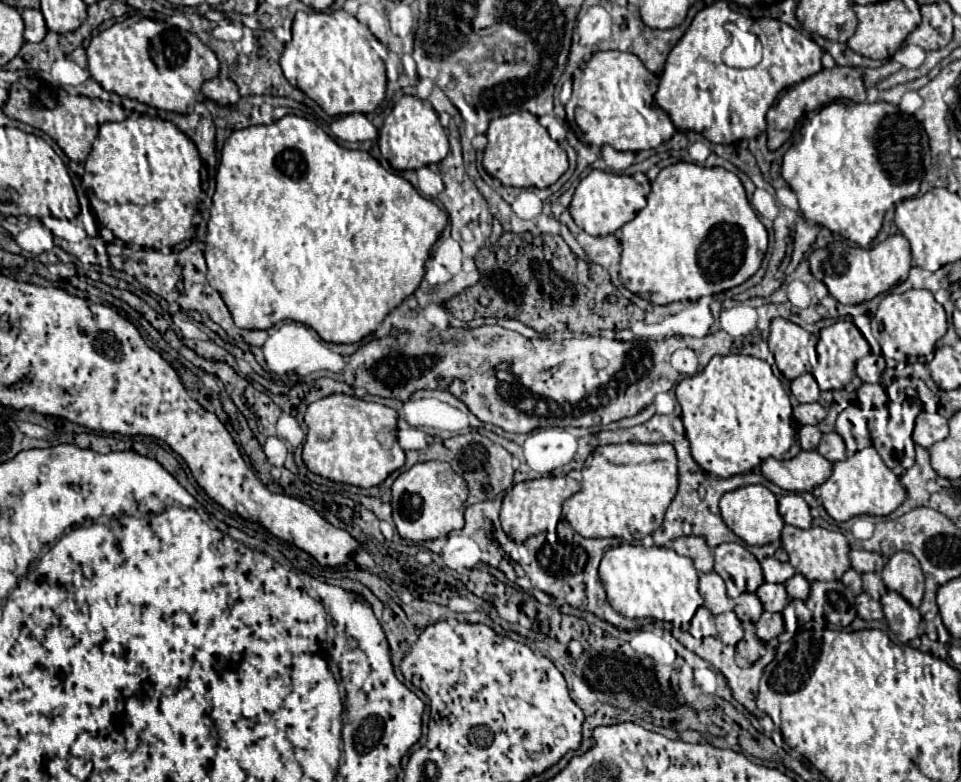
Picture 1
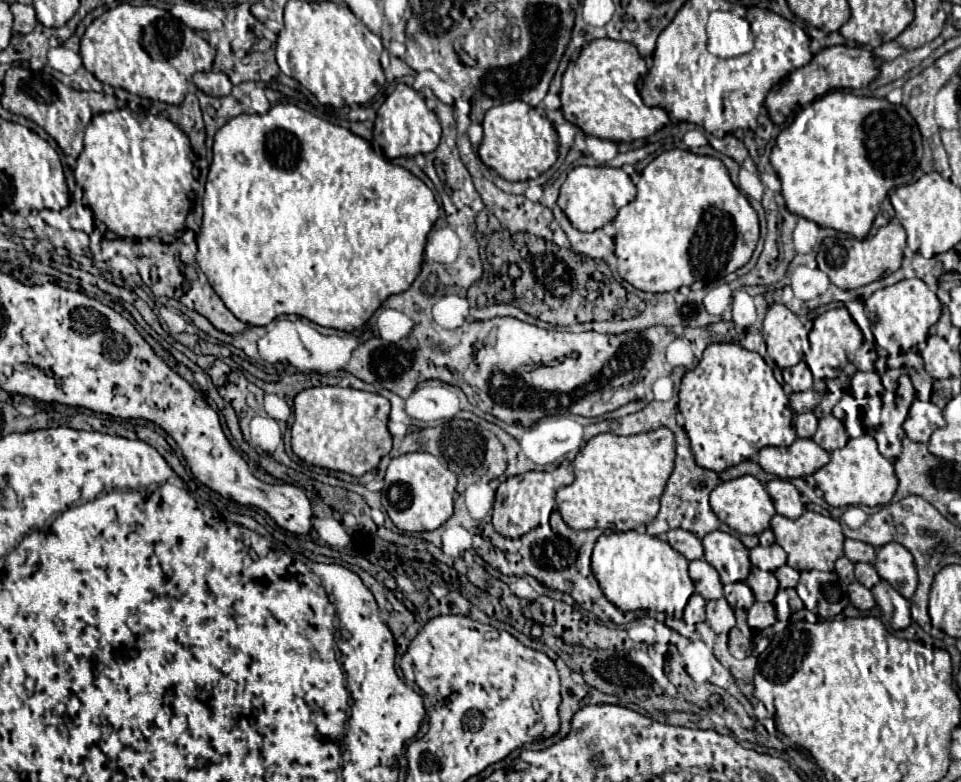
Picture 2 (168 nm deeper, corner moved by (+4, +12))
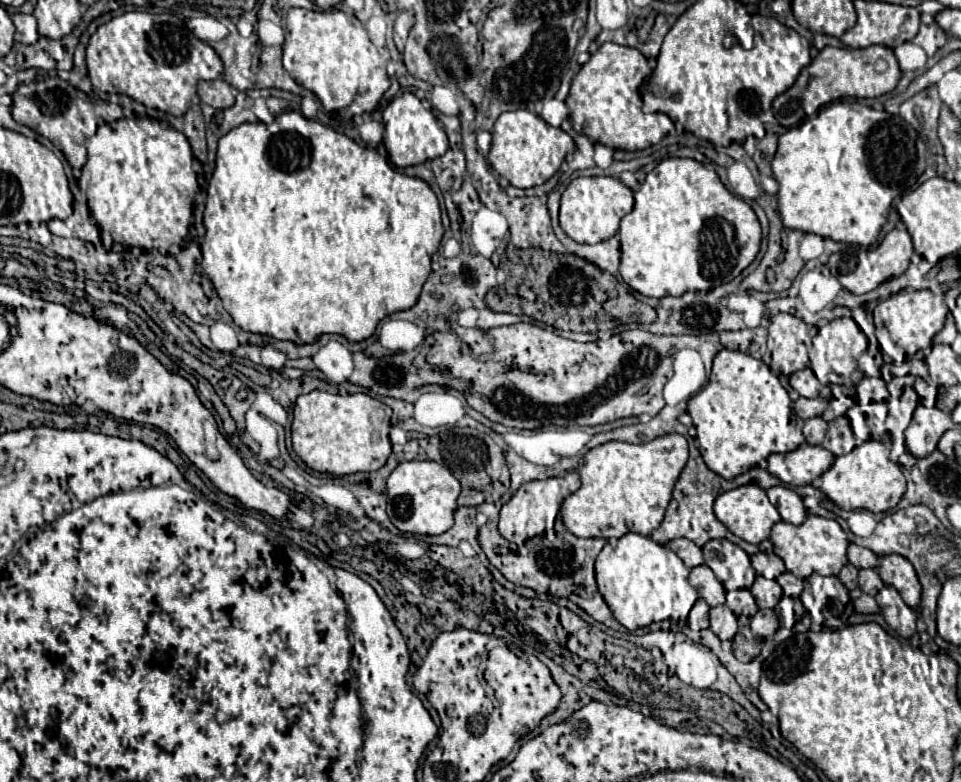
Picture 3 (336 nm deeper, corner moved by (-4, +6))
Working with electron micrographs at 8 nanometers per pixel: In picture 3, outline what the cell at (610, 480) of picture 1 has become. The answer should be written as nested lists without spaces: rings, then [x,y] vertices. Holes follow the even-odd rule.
[[[665,434],[647,444],[627,444],[627,442],[605,442],[591,448],[579,462],[581,488],[565,498],[561,506],[561,518],[565,528],[579,538],[621,538],[627,532],[649,536],[663,522],[667,504],[671,500],[673,486],[685,468],[689,458],[687,440],[681,434]]]

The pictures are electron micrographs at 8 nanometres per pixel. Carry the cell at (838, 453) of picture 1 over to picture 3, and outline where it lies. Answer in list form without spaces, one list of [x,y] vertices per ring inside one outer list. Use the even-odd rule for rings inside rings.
[[[841,416],[841,418],[835,418],[829,422],[829,430],[821,442],[823,448],[827,448],[835,456],[841,456],[841,454],[849,454],[855,448],[855,444],[857,442],[851,432],[847,416]]]

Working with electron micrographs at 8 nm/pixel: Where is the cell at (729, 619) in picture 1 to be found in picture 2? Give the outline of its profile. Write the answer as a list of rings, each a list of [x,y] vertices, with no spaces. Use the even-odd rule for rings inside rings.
[[[725,598],[707,602],[707,624],[717,634],[727,634],[735,626],[735,614],[733,608],[727,604]]]

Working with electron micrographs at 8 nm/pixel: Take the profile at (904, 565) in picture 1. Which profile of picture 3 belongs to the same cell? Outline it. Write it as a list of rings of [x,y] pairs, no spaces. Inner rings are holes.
[[[899,554],[883,556],[877,568],[877,574],[881,580],[889,586],[893,586],[907,606],[915,608],[921,598],[921,584],[917,580],[917,574],[907,558],[901,558]]]

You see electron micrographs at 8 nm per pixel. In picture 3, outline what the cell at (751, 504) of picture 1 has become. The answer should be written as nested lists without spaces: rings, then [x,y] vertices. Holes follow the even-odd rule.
[[[755,484],[739,486],[735,490],[727,490],[727,492],[719,494],[715,504],[713,504],[713,512],[727,530],[731,530],[735,536],[739,536],[739,538],[743,538],[745,542],[751,542],[751,544],[759,544],[759,542],[767,540],[773,524],[777,524],[781,520],[777,508],[769,502],[765,490],[761,490]]]

